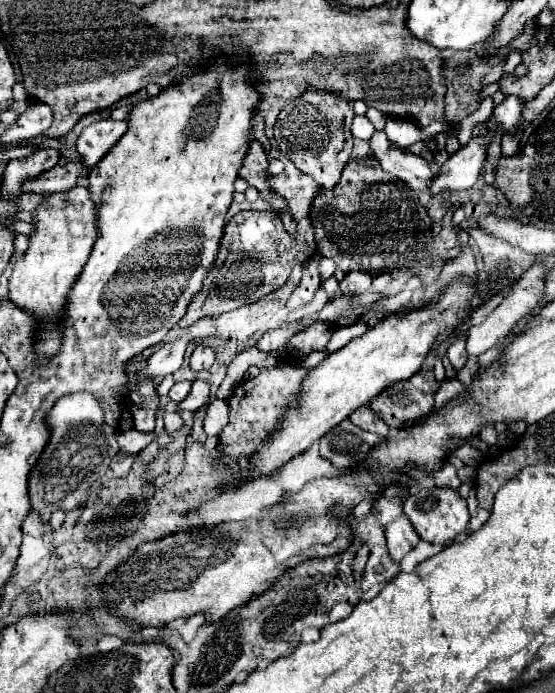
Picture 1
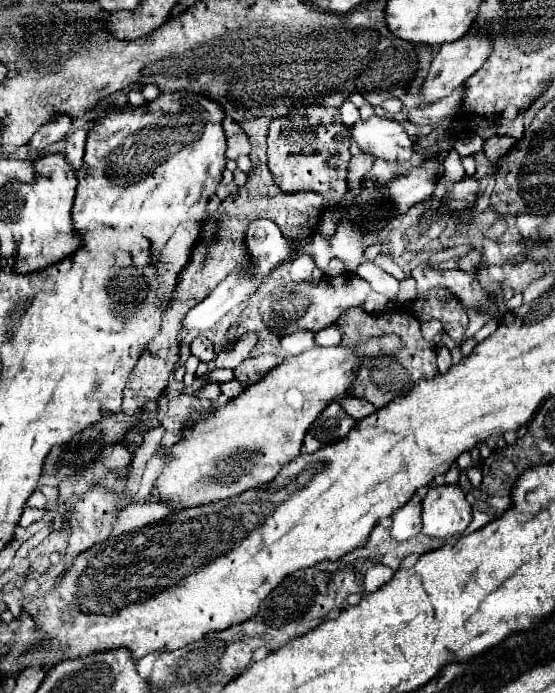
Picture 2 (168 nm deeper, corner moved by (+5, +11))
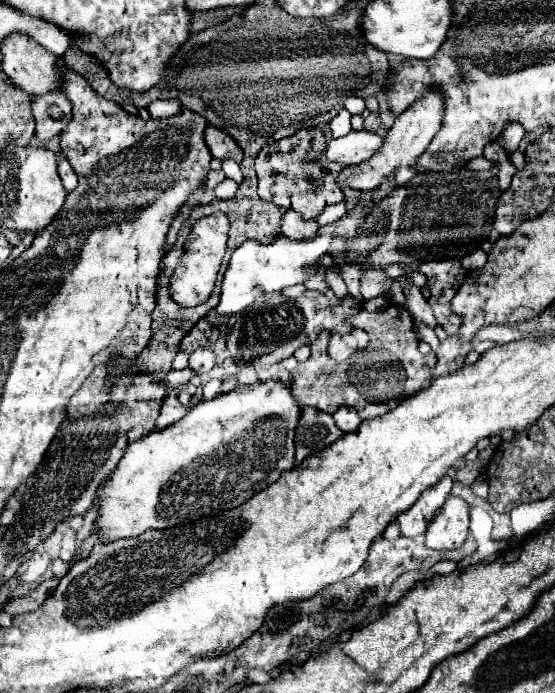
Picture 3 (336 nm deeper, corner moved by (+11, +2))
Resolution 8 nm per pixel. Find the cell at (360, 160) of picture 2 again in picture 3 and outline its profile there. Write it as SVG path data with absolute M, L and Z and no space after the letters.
M424 94L422 100L418 100L416 104L412 104L406 112L402 112L396 122L392 124L388 136L384 138L384 146L370 158L370 160L352 166L352 168L344 168L344 174L340 174L338 184L348 184L352 180L352 184L348 186L356 186L360 190L374 190L378 188L378 184L382 184L386 178L394 178L398 184L406 184L414 178L416 174L416 158L428 148L430 140L434 138L434 134L440 130L440 122L444 116L444 98L442 94Z

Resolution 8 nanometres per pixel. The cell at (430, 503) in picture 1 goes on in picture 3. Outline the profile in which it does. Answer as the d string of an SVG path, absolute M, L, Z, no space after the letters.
M450 496L426 530L426 546L432 550L456 550L468 538L470 508L462 498Z

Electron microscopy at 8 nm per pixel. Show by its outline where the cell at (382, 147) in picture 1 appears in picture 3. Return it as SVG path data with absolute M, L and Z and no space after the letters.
M352 130L350 134L342 138L334 138L326 146L326 158L330 162L338 162L342 166L352 166L368 160L380 146L382 146L382 136L376 132L366 132L366 130Z

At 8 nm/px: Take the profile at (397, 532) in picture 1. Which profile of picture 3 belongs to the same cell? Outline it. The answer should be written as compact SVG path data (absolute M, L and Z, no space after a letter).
M444 476L436 486L424 490L424 494L420 494L416 504L396 518L396 522L400 524L402 536L416 538L418 534L424 534L424 530L428 528L428 522L432 522L434 514L440 510L444 500L450 496L450 490L452 490L450 476Z

